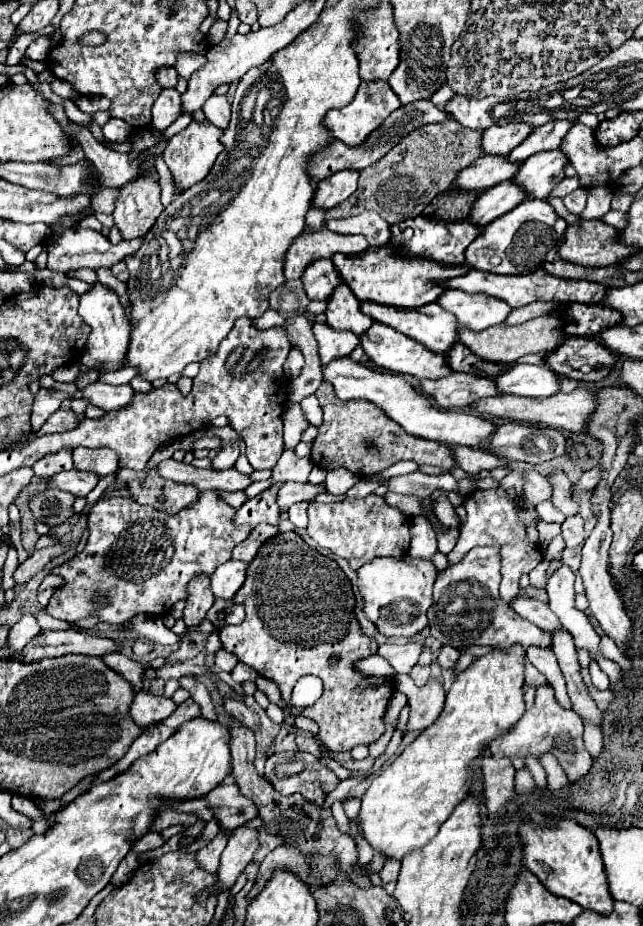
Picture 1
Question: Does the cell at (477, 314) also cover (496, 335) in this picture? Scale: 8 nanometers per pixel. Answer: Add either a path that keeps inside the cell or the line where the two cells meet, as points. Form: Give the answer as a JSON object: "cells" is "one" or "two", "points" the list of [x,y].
{"cells":"two","points":[[459,329],[462,329],[463,327],[468,327],[470,330],[482,331],[486,330],[486,328],[490,328],[490,326],[505,323]]}

